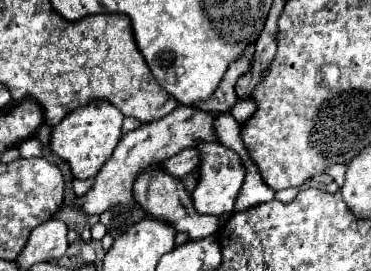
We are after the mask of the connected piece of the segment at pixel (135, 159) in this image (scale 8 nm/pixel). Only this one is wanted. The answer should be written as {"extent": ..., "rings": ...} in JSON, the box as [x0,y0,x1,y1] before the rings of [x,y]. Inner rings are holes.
{"extent":[75,105,219,215],"rings":[[[179,105],[167,117],[153,121],[153,123],[145,123],[139,129],[127,133],[121,139],[121,143],[117,145],[117,149],[113,151],[113,155],[105,161],[105,165],[95,175],[93,187],[83,197],[75,197],[75,207],[85,215],[101,215],[103,211],[107,211],[109,207],[115,207],[115,205],[131,205],[133,207],[135,201],[133,201],[131,187],[133,187],[133,179],[137,177],[137,173],[145,165],[165,161],[183,149],[199,145],[201,141],[203,143],[211,143],[211,141],[219,143],[213,123],[215,123],[213,113],[199,111],[199,109],[193,109],[187,105]]]}

